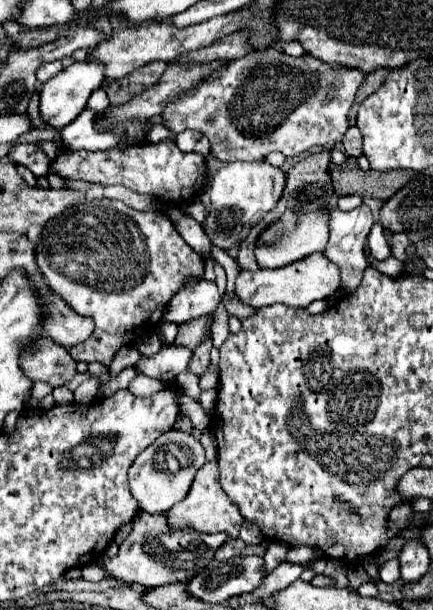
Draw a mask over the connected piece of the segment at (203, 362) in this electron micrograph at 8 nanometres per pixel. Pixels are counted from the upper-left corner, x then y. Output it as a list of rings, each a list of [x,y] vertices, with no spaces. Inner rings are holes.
[[[211,339],[203,341],[197,349],[195,349],[195,361],[191,361],[191,373],[195,373],[197,377],[201,377],[207,369],[209,369],[209,351],[211,351]]]

